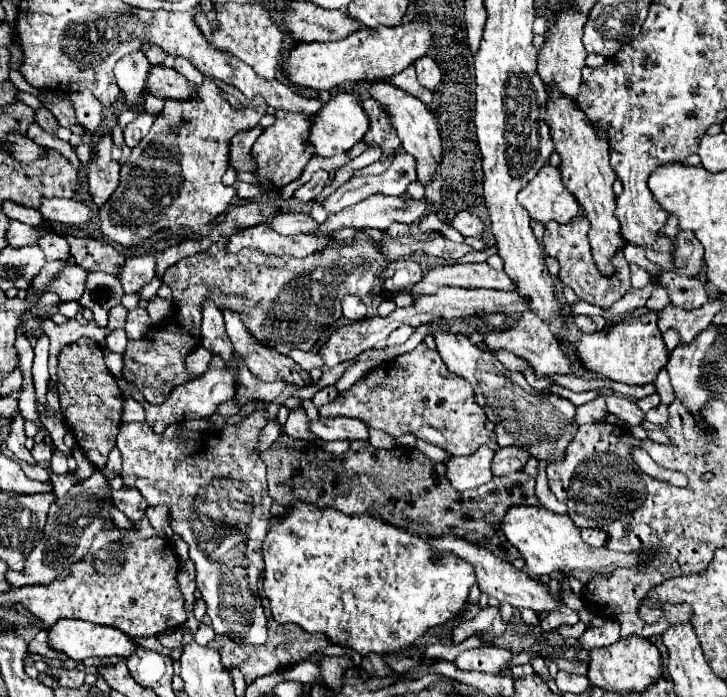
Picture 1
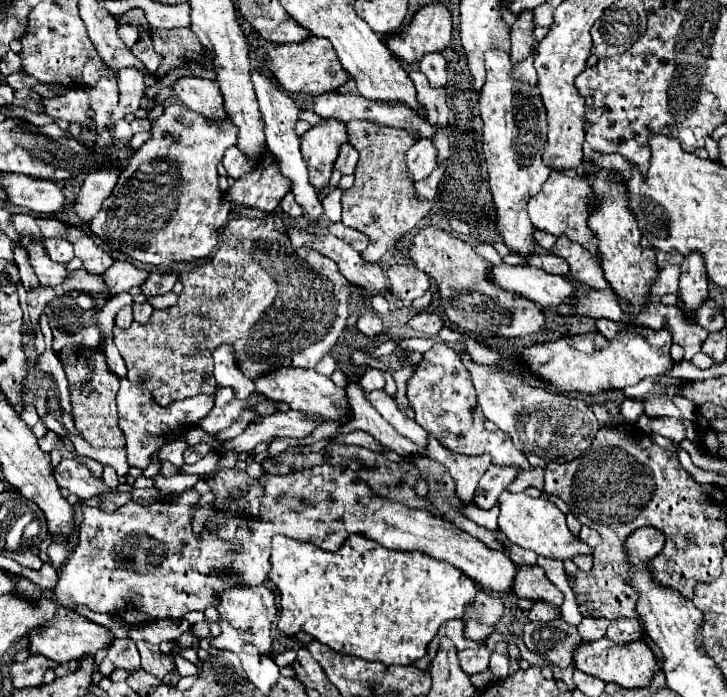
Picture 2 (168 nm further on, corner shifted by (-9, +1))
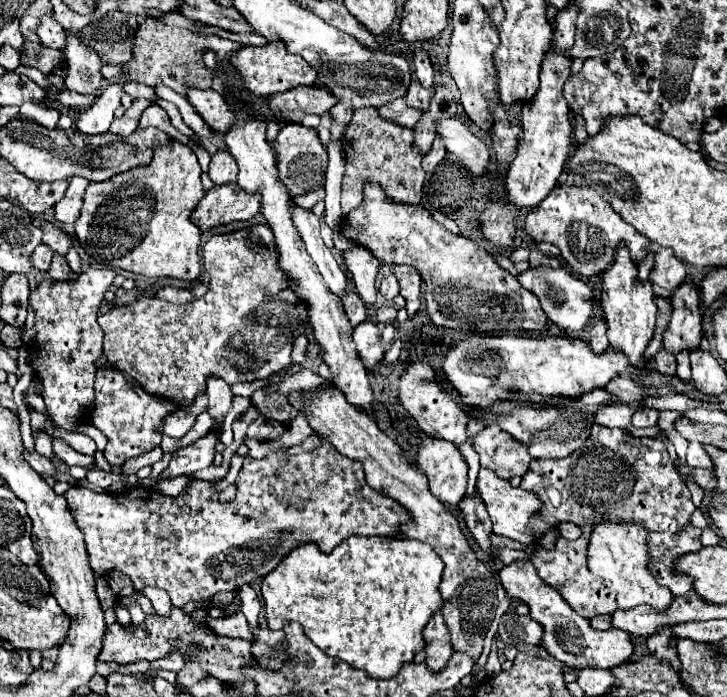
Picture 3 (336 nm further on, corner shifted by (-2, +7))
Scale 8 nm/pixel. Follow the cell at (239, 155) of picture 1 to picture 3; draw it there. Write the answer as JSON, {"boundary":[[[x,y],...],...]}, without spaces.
{"boundary":[[[219,150],[213,154],[211,164],[209,164],[209,178],[215,186],[221,184],[229,184],[235,182],[237,176],[237,164],[233,160],[233,156],[227,150]]]}

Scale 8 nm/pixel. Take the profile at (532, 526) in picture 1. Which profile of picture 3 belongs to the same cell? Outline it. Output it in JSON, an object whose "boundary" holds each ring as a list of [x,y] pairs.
{"boundary":[[[487,468],[479,470],[477,492],[479,492],[479,498],[483,500],[483,504],[487,506],[487,512],[489,512],[491,522],[493,522],[493,532],[497,536],[505,536],[505,538],[511,538],[511,540],[517,540],[523,544],[533,542],[531,530],[527,528],[531,514],[535,514],[539,510],[539,498],[535,498],[533,492],[527,492],[523,488],[513,488],[509,484],[509,480],[495,476],[495,472],[491,472]]]}

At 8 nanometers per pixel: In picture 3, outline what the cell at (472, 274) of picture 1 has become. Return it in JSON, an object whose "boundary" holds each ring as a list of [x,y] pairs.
{"boundary":[[[541,266],[541,268],[527,270],[527,272],[519,274],[517,280],[523,284],[523,288],[531,290],[539,298],[547,318],[553,324],[557,324],[559,328],[563,328],[563,330],[583,330],[585,324],[591,320],[595,296],[585,282],[581,282],[577,276],[569,274],[565,268],[543,268]]]}

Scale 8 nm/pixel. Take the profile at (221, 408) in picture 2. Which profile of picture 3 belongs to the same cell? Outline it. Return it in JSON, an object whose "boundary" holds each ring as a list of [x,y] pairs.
{"boundary":[[[203,394],[195,400],[195,404],[179,408],[173,414],[167,414],[163,420],[163,426],[159,426],[161,434],[169,434],[173,438],[183,438],[191,430],[191,426],[195,424],[197,414],[201,414],[205,410],[205,406],[207,406],[207,396]]]}

